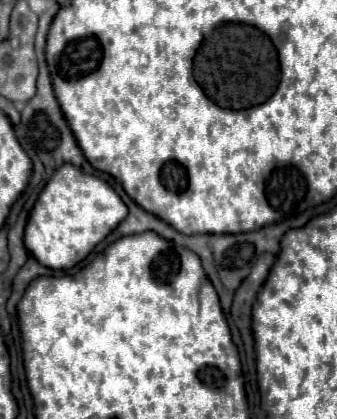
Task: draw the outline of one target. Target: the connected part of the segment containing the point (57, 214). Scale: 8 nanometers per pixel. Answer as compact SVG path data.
M62 165L40 191L30 211L24 243L30 255L50 269L70 269L80 263L124 217L128 209L118 193L100 177L86 175L74 165Z

